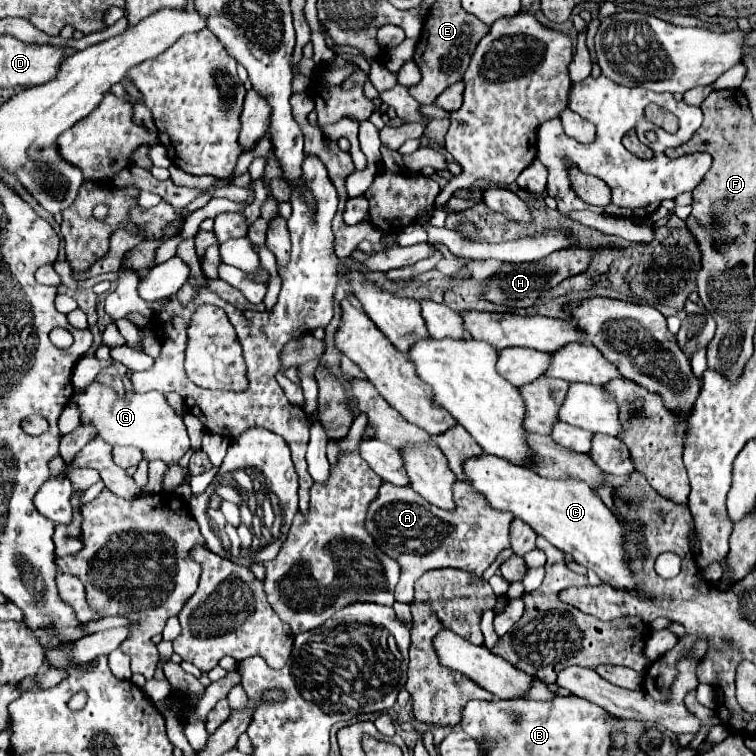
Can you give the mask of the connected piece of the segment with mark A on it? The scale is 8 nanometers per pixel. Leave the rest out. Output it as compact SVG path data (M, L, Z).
M456 481L454 485L454 499L456 511L448 513L432 507L410 487L392 487L392 483L384 483L378 497L372 501L366 527L376 539L376 545L402 567L402 575L396 585L398 603L412 603L414 583L430 569L452 567L482 577L496 557L504 549L510 549L510 523L514 519L510 511L496 511L488 505L484 495L462 481Z

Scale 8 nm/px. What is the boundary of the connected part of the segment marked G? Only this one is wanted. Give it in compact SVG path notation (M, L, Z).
M94 381L86 389L76 391L72 395L72 401L78 405L82 425L96 427L98 437L102 437L110 445L130 445L142 449L146 461L162 459L164 463L176 463L190 449L190 439L182 415L178 415L168 405L166 397L158 391L118 397L112 387Z

